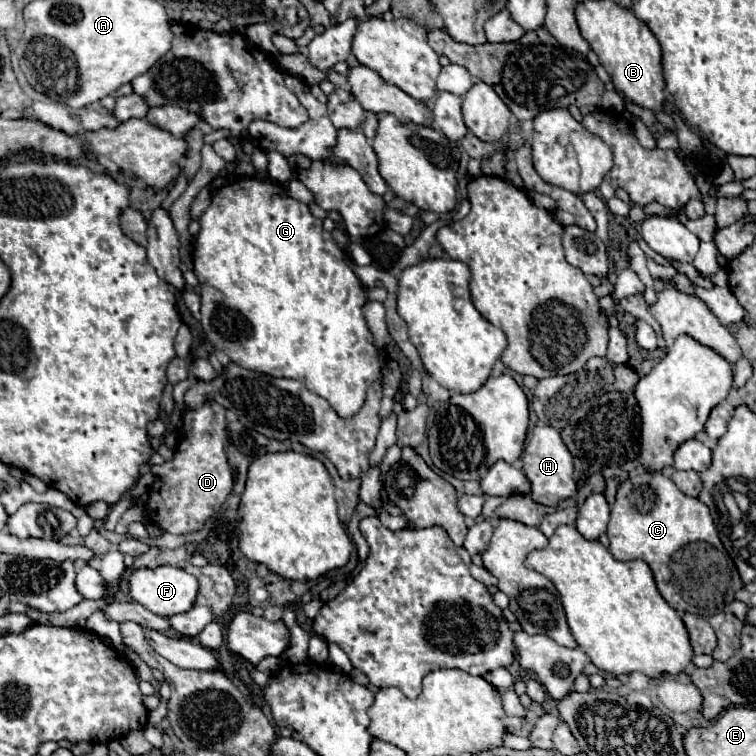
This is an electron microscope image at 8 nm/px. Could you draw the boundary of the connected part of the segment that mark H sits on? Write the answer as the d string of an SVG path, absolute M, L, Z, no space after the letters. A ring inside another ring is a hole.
M539 423L533 429L533 435L521 455L521 461L523 461L523 473L531 483L531 499L533 501L537 501L541 505L555 507L561 499L573 497L577 493L577 485L573 479L573 459L571 459L571 453L567 451L557 429Z

